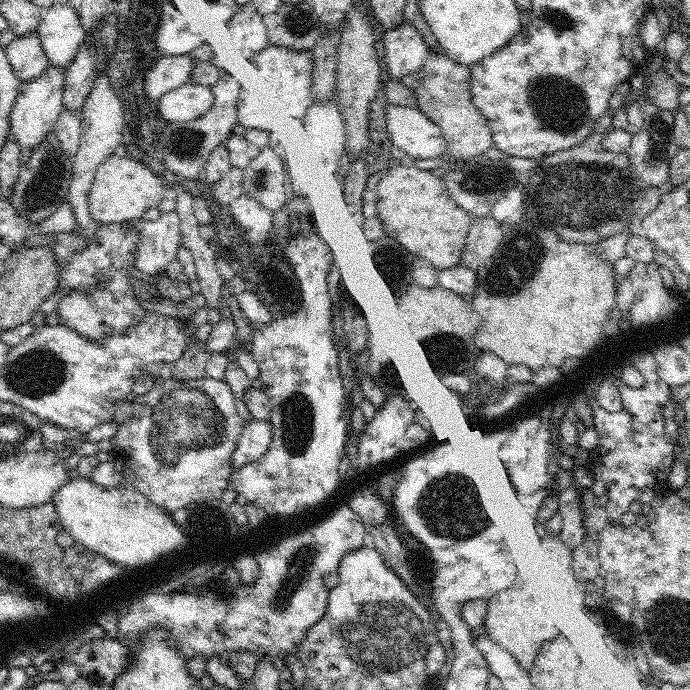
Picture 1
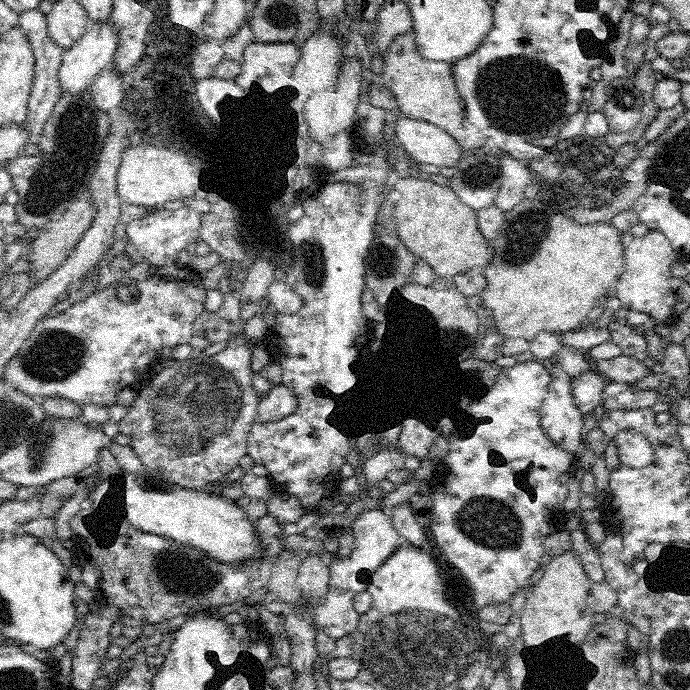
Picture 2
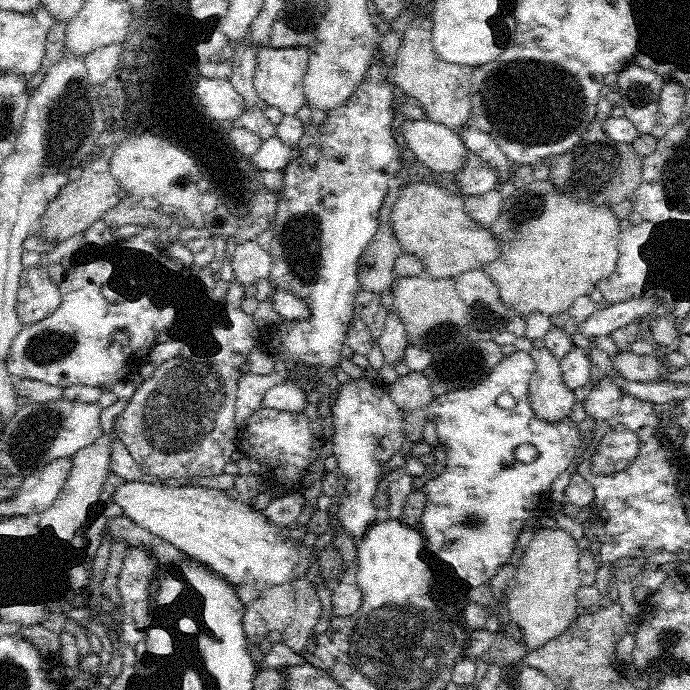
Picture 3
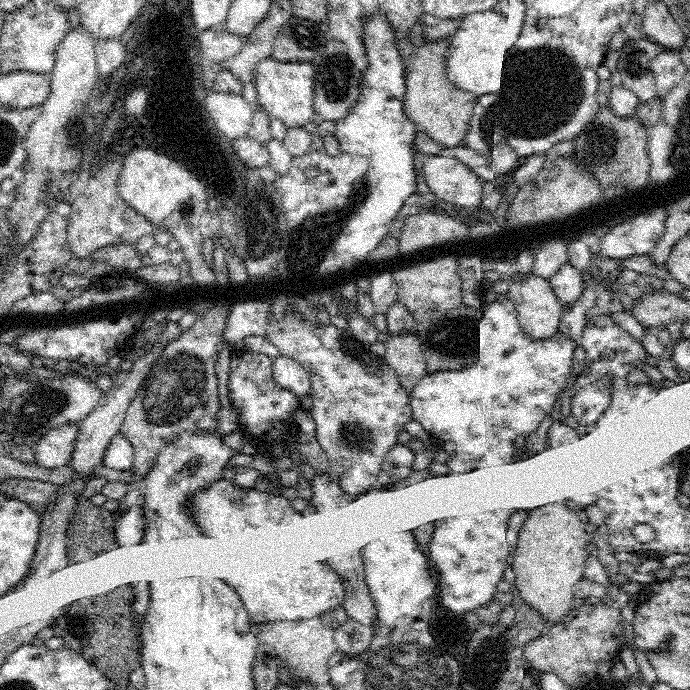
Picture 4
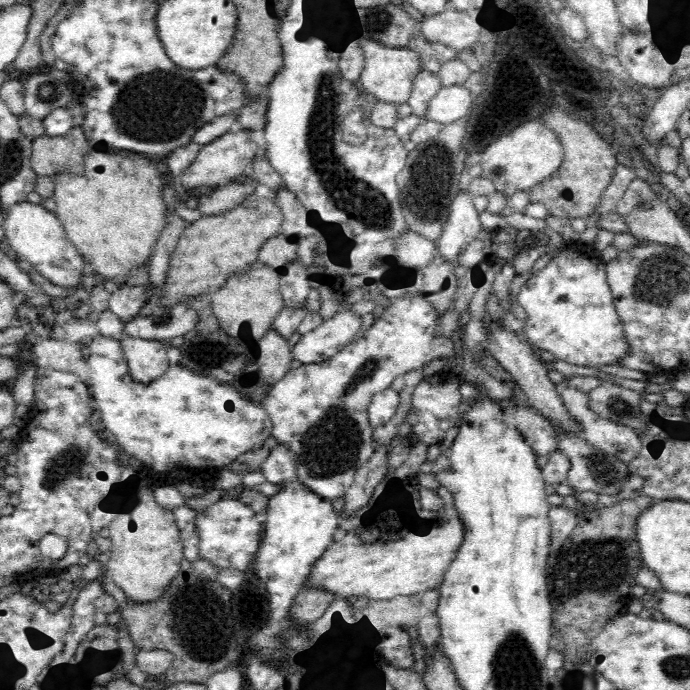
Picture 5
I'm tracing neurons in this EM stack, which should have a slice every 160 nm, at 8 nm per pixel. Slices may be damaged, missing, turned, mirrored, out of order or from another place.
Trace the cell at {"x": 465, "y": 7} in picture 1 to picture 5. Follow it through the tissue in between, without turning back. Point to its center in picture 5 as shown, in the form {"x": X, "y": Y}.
{"x": 195, "y": 26}

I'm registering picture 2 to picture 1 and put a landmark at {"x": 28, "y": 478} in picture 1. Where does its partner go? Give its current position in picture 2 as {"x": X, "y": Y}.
{"x": 43, "y": 463}

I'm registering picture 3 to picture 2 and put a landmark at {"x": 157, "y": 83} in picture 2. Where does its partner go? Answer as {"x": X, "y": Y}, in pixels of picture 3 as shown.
{"x": 144, "y": 78}

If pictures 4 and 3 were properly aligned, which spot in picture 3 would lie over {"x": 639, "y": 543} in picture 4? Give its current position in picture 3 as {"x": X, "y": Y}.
{"x": 636, "y": 553}

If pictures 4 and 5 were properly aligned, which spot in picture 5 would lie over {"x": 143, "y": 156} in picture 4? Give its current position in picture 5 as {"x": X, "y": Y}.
{"x": 546, "y": 135}

